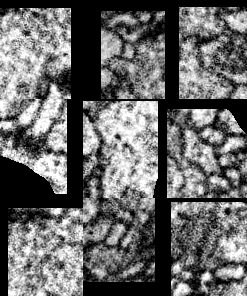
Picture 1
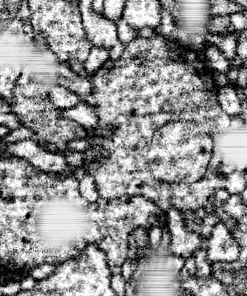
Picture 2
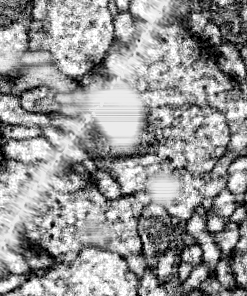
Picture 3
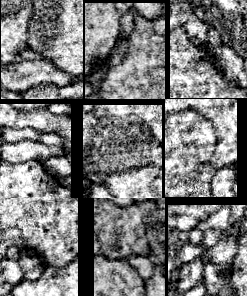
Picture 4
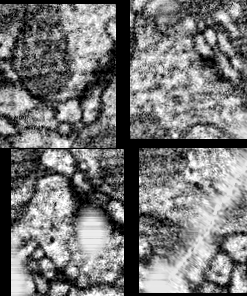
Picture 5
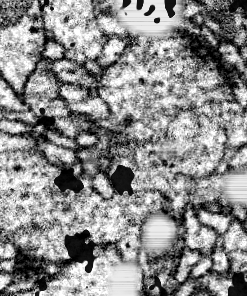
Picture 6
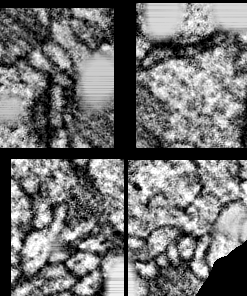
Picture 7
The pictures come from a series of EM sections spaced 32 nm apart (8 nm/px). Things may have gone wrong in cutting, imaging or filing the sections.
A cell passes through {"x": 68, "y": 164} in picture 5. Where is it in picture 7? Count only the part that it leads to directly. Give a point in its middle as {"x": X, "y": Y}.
{"x": 54, "y": 53}

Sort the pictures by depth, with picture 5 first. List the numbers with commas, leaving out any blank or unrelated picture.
5, 7, 4, 3, 1, 6, 2

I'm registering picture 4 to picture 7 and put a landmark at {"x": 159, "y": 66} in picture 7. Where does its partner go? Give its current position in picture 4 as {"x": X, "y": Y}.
{"x": 106, "y": 87}

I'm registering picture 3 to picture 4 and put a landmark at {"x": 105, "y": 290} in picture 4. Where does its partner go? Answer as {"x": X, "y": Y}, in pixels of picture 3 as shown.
{"x": 97, "y": 285}

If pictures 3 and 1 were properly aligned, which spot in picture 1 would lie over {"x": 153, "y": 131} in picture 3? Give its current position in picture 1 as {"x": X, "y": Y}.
{"x": 208, "y": 206}

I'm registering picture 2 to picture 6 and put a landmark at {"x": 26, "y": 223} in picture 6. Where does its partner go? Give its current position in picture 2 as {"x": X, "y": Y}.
{"x": 10, "y": 227}

